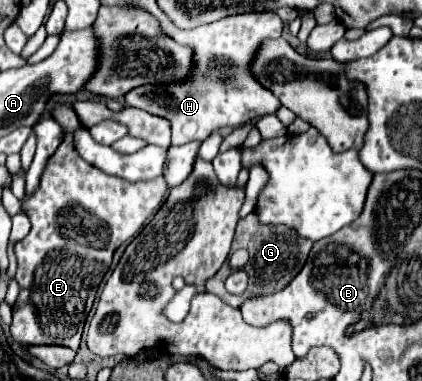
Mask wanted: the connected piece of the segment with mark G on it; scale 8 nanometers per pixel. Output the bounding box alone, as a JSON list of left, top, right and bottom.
[206,214,312,306]

